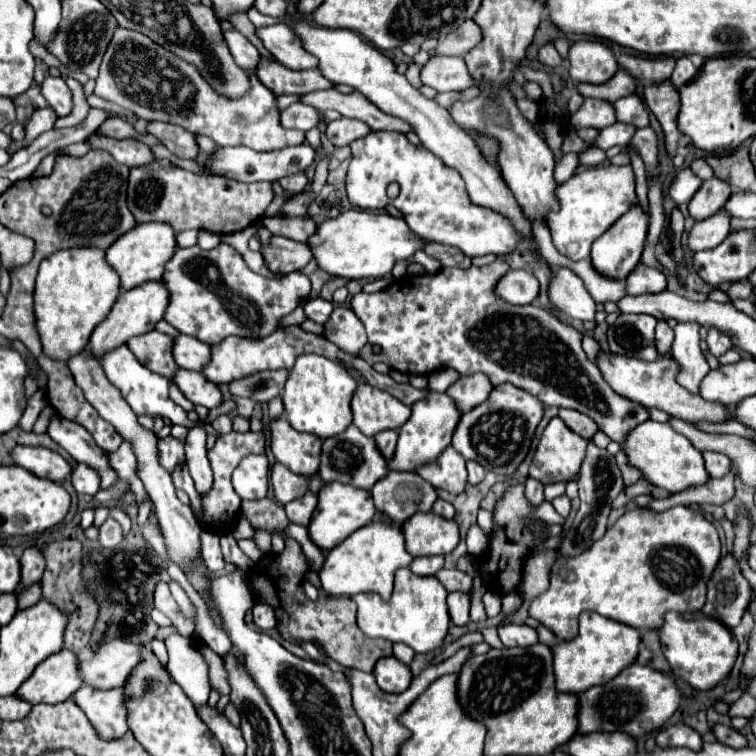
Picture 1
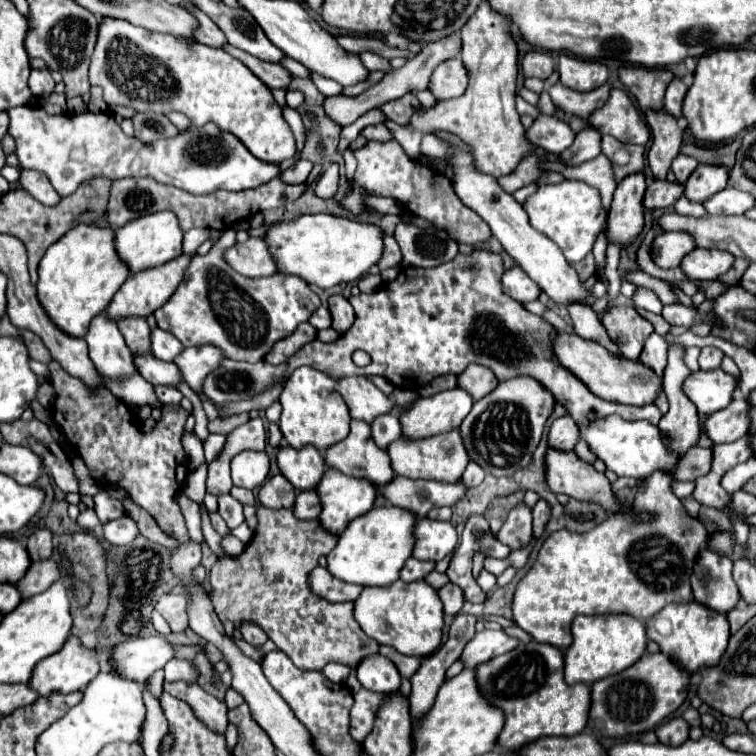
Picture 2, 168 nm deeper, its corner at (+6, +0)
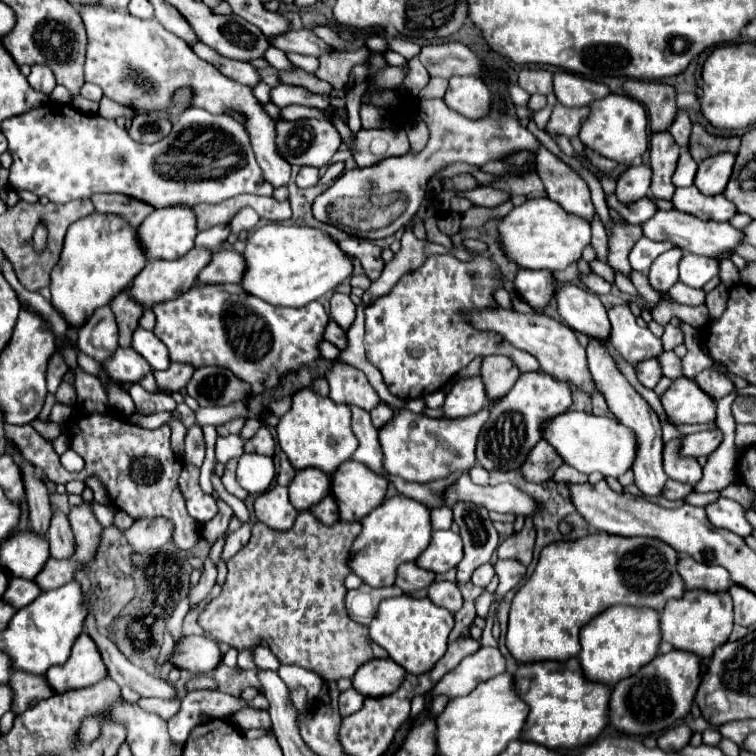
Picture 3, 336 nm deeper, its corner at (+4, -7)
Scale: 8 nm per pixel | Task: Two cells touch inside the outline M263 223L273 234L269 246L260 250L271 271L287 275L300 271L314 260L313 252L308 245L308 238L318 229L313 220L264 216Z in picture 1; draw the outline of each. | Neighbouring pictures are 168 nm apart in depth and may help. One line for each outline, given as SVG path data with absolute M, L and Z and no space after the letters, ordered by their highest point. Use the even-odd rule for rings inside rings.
M264 216L263 223L273 236L287 237L293 241L308 242L314 231L318 229L316 223L308 219L301 218L278 218L277 216Z
M273 236L269 246L261 248L260 252L271 271L284 275L300 271L307 263L314 260L308 242L293 241L287 237Z

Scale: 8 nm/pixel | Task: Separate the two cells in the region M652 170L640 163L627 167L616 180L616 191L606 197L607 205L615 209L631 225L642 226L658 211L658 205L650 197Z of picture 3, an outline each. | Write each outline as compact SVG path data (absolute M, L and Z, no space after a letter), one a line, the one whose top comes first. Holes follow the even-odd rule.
M640 163L627 167L625 173L616 180L616 191L613 195L619 203L633 204L635 201L650 195L652 170L651 167Z
M615 195L606 197L607 205L615 209L622 218L631 225L642 226L652 216L655 216L658 211L658 205L650 197L650 195L644 196L633 204L624 206L618 202Z

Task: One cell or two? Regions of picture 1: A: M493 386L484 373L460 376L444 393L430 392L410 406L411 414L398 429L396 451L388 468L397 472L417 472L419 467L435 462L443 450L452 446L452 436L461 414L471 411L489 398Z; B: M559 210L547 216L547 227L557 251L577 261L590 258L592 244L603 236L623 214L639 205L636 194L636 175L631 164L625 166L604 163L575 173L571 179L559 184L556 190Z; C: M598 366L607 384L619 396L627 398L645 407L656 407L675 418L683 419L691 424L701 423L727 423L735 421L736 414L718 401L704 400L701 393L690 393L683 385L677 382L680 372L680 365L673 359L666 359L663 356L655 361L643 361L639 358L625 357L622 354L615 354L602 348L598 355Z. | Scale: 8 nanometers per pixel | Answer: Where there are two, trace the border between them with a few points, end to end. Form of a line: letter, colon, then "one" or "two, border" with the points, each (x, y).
A: two, border (444, 393), (455, 402), (455, 405), (462, 413)
B: one
C: one

